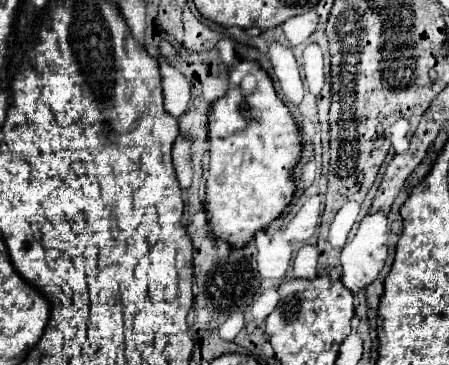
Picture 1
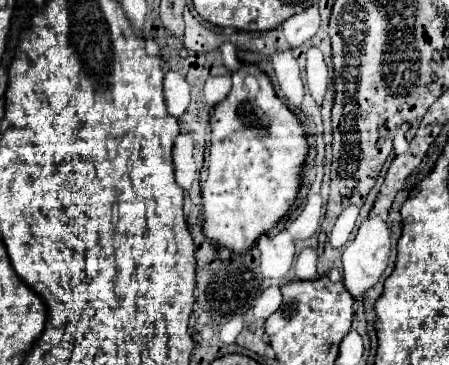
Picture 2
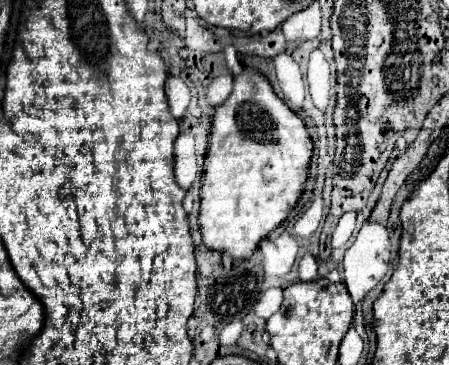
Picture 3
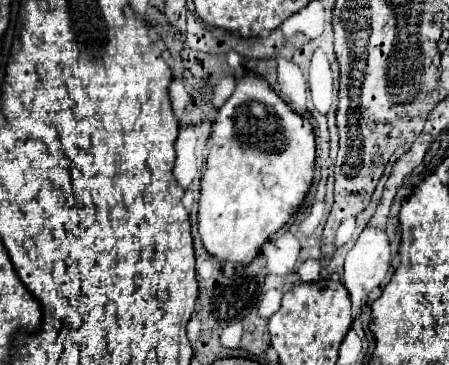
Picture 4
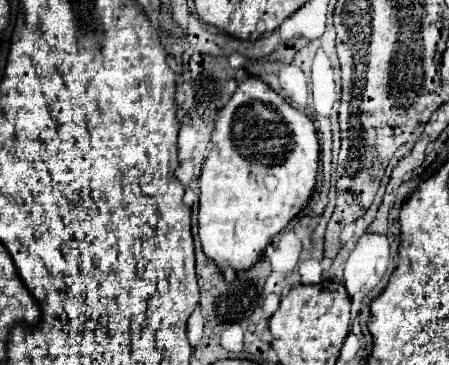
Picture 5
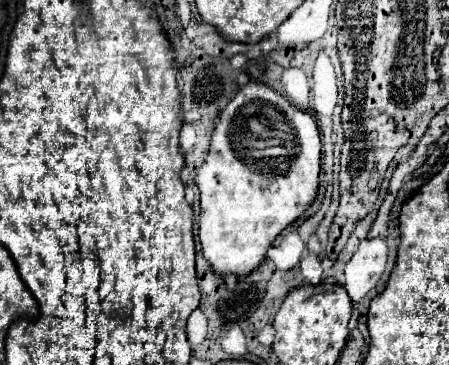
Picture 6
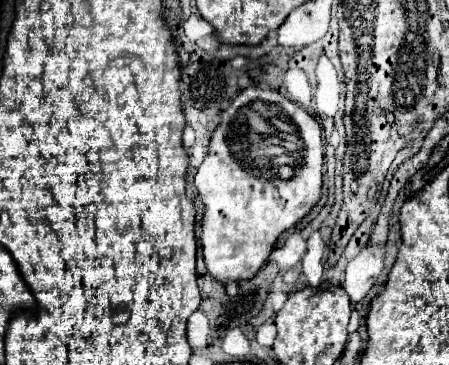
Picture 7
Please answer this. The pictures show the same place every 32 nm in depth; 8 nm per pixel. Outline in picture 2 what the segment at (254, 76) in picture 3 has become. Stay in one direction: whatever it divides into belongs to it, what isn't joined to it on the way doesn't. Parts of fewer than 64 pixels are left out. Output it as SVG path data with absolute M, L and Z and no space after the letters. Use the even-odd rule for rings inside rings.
M242 64L240 70L232 72L232 90L230 94L218 102L214 106L214 112L210 116L210 160L208 160L208 176L206 176L206 184L204 184L204 190L202 190L202 212L204 212L204 234L206 238L216 244L216 246L226 246L230 252L246 252L252 248L252 244L258 240L260 234L268 232L282 216L288 214L288 210L292 208L294 200L296 200L296 194L298 194L298 188L300 188L300 166L306 158L306 152L308 152L308 142L304 138L304 128L302 124L298 122L298 118L288 110L288 106L276 96L274 92L274 86L270 82L270 78L256 66L256 64ZM246 78L254 78L256 80L256 88L246 88Z

